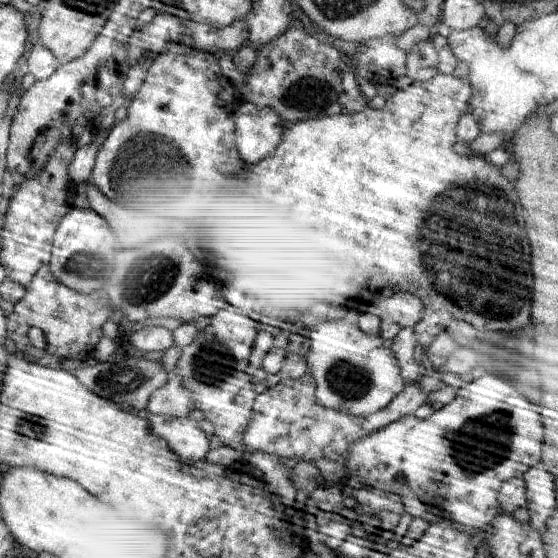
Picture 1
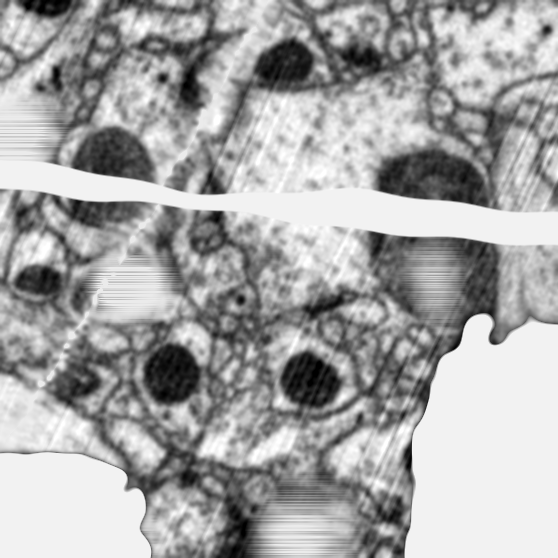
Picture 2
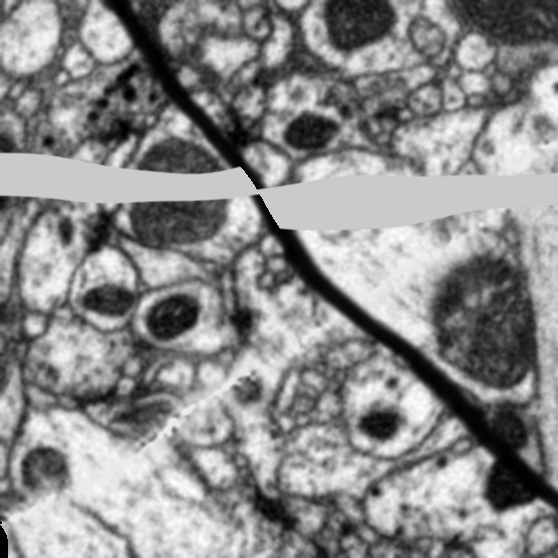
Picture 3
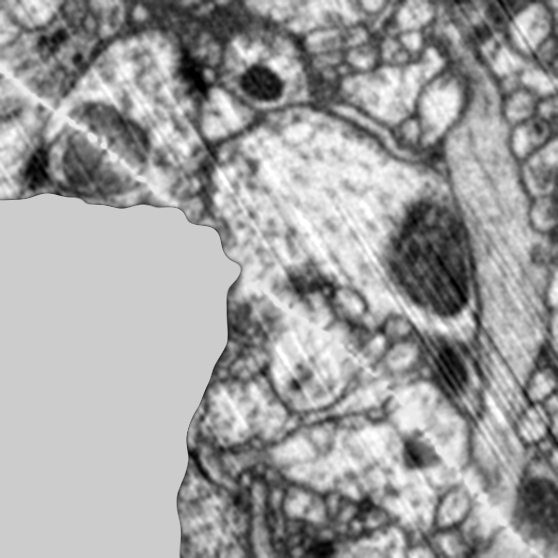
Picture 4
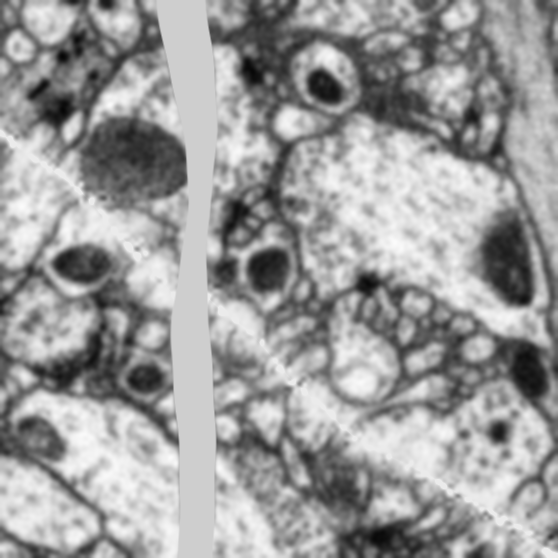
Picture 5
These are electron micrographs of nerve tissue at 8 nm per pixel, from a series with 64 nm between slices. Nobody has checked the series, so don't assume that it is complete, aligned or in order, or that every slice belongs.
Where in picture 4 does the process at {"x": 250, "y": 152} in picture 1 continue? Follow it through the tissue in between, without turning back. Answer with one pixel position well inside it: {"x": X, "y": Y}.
{"x": 219, "y": 116}

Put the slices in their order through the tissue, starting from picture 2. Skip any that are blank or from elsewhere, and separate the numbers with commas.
2, 1, 3, 4, 5

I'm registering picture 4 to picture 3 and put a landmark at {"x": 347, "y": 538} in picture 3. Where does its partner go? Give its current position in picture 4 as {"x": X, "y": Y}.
{"x": 263, "y": 489}

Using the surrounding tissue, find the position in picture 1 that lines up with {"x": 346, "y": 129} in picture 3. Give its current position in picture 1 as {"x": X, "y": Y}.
{"x": 344, "y": 95}

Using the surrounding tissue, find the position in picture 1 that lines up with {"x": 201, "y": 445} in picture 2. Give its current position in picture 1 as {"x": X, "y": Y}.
{"x": 242, "y": 436}

